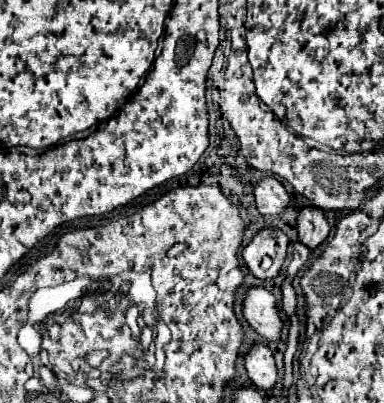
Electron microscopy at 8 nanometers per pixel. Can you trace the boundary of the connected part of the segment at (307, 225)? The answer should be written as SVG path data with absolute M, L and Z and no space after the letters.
M316 208L300 210L296 228L298 228L298 242L304 244L308 250L318 248L330 232L330 226L326 222L324 212L316 210Z

